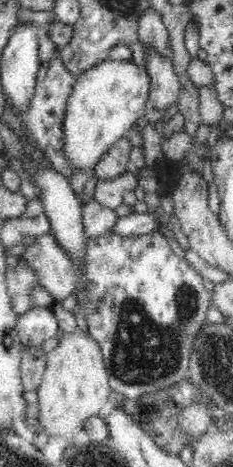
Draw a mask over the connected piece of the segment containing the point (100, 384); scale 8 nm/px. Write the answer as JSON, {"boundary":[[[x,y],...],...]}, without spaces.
{"boundary":[[[77,327],[64,335],[57,347],[48,353],[45,374],[37,392],[38,422],[45,434],[71,438],[73,444],[86,440],[83,434],[87,418],[98,415],[109,402],[109,373],[99,343]]]}

